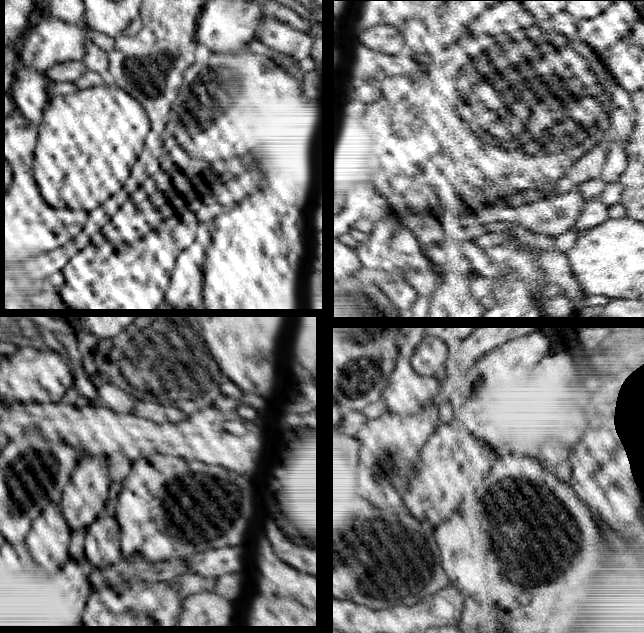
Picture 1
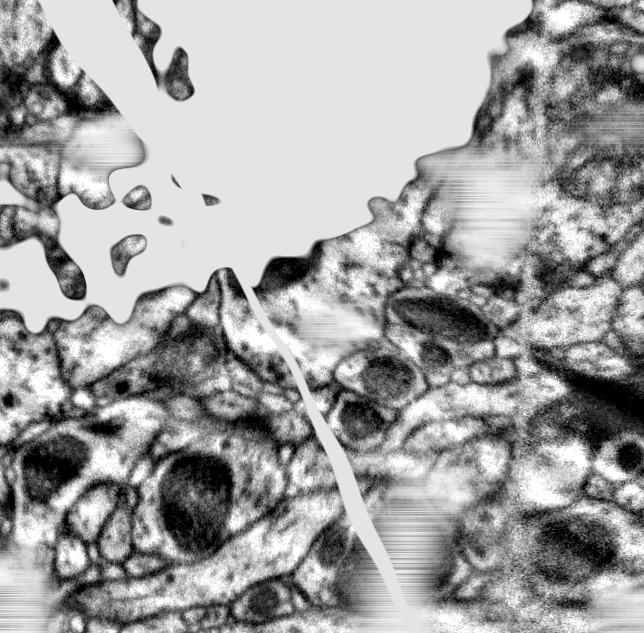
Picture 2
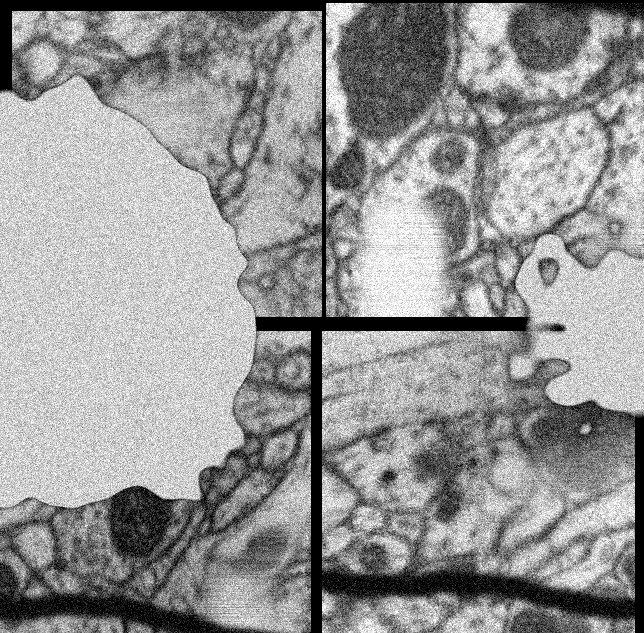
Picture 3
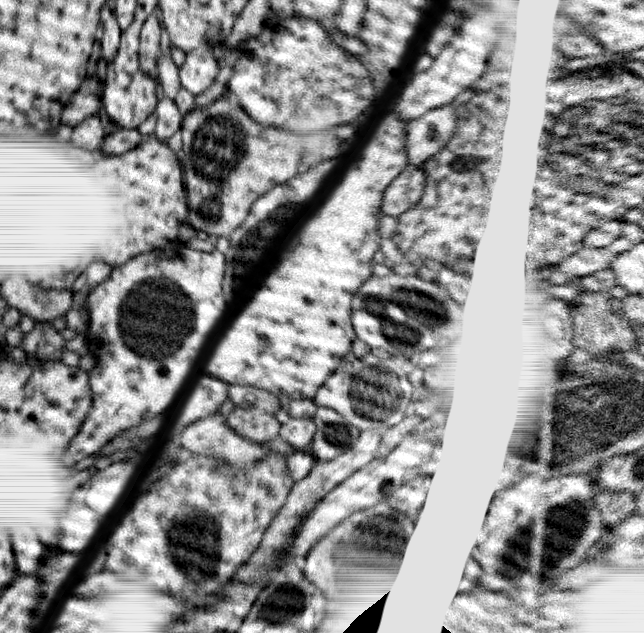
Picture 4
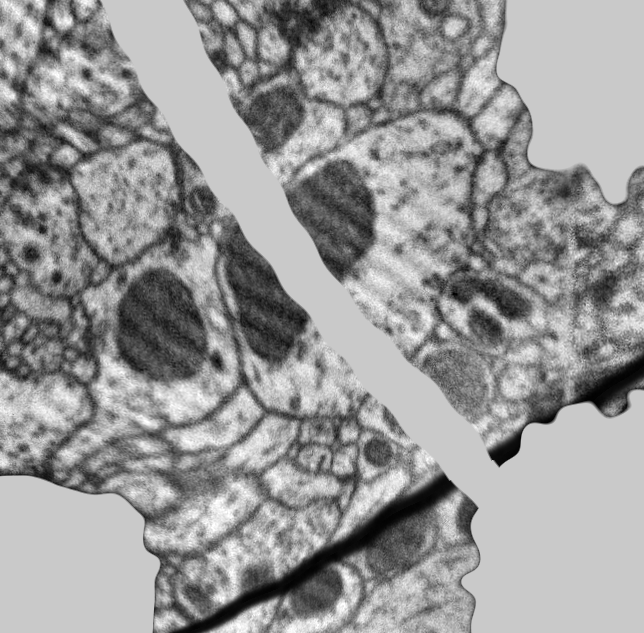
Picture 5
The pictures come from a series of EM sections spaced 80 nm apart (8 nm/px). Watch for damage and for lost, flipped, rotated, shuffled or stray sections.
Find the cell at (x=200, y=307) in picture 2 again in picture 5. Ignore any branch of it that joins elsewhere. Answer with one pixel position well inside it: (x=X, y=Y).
(x=238, y=417)

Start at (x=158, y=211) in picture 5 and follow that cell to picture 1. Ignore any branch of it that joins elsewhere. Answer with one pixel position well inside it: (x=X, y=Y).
(x=88, y=147)

